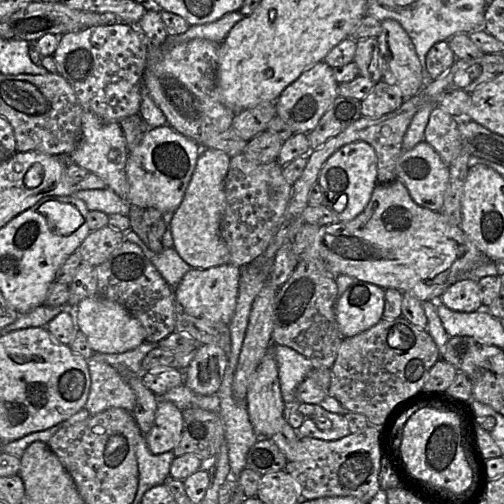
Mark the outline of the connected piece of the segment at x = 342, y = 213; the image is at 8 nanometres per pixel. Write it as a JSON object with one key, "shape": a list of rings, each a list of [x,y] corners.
{"shape":[[[358,141],[347,144],[333,153],[321,168],[317,184],[327,200],[327,207],[337,213],[339,222],[354,219],[364,211],[377,186],[377,156],[374,148]]]}

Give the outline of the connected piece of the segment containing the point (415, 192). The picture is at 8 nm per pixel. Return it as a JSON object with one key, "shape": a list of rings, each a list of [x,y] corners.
{"shape":[[[425,141],[403,151],[396,167],[396,179],[403,182],[413,201],[440,212],[449,181],[449,169]]]}

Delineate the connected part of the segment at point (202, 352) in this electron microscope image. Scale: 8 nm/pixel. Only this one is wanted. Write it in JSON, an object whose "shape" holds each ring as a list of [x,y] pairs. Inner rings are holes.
{"shape":[[[200,346],[184,370],[184,386],[203,396],[217,394],[227,364],[228,355],[220,346]]]}

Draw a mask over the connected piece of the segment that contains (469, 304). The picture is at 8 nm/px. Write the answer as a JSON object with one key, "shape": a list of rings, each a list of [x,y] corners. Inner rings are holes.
{"shape":[[[466,278],[448,287],[437,299],[446,307],[460,312],[483,309],[477,280]]]}

